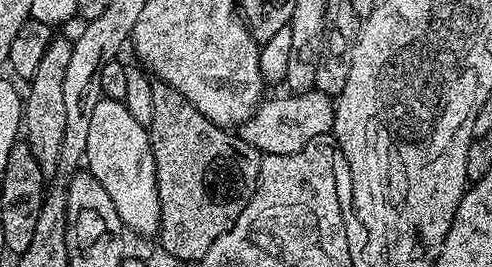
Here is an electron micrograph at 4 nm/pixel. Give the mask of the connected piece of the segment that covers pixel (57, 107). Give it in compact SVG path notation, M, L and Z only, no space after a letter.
M54 37L52 42L42 54L38 67L35 68L33 78L27 82L27 93L23 98L23 141L31 148L31 156L39 160L39 168L47 180L57 177L57 161L59 152L63 148L63 132L67 129L67 108L63 101L63 76L67 76L67 64L71 61L71 52L73 51L72 41L67 37Z

